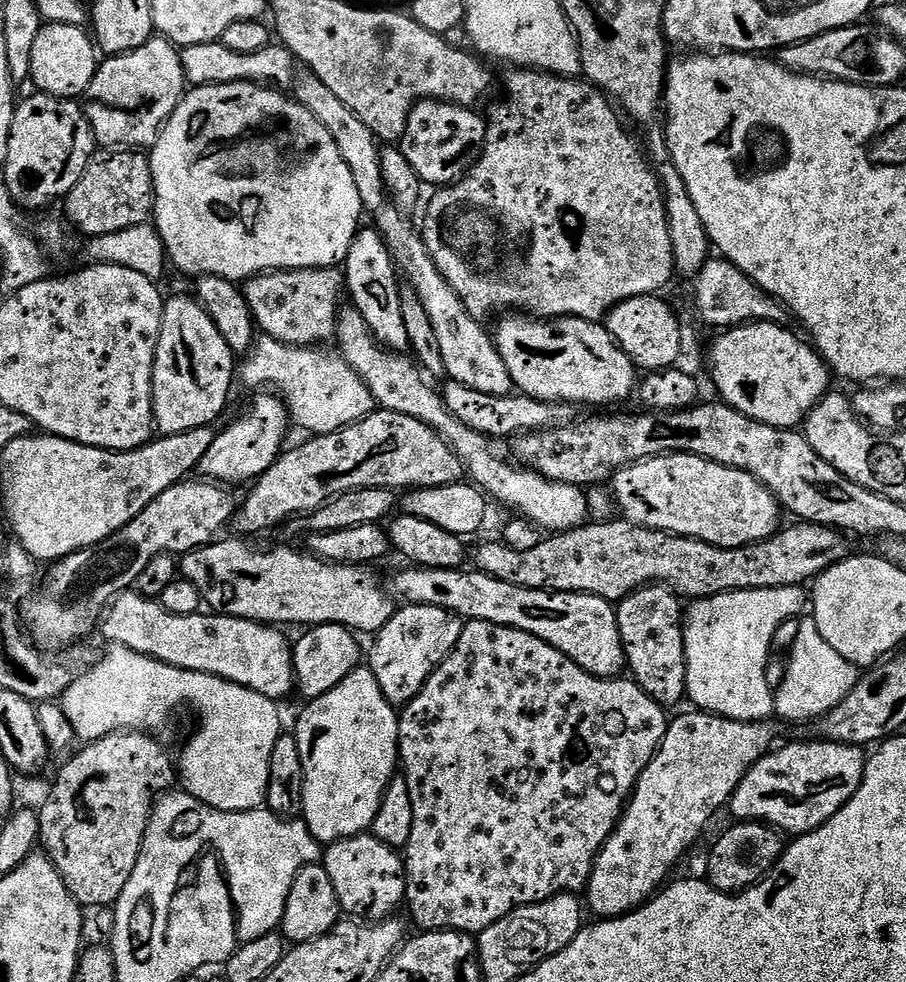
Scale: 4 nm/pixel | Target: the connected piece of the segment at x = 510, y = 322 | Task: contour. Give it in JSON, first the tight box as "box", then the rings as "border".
{"box":[494,314,638,404],"border":[[[508,314],[497,328],[494,339],[513,385],[535,400],[579,404],[616,404],[638,388],[638,369],[616,345],[603,323],[573,316],[529,318]]]}

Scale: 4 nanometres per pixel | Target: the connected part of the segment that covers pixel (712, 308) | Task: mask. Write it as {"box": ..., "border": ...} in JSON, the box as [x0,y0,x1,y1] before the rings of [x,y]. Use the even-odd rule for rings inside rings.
{"box":[694,258,790,330],"border":[[[710,258],[694,277],[696,283],[696,312],[715,330],[739,328],[742,324],[763,322],[766,324],[785,323],[790,313],[762,286],[755,284],[738,266],[723,258]]]}

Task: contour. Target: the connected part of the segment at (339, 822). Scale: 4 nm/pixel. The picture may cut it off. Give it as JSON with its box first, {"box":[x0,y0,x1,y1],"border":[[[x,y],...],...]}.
{"box":[294,666,400,846],"border":[[[367,666],[356,668],[349,676],[342,678],[342,682],[338,682],[338,686],[334,686],[334,690],[322,694],[316,700],[305,703],[303,706],[305,707],[304,713],[301,714],[300,721],[296,724],[294,735],[298,742],[298,754],[300,755],[302,774],[304,775],[302,819],[305,826],[310,830],[312,837],[322,846],[345,840],[351,836],[367,833],[374,822],[374,814],[378,814],[378,806],[386,794],[386,786],[398,772],[398,761],[400,759],[400,717],[397,709],[384,697],[382,690],[378,686],[378,678],[374,678],[371,668]]]}

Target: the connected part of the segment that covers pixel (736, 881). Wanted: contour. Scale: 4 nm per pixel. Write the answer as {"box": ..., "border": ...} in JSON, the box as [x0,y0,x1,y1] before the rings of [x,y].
{"box":[707,822,786,894],"border":[[[736,822],[716,840],[708,856],[707,883],[718,892],[739,894],[753,888],[771,872],[784,853],[786,840],[777,829],[759,822]]]}

